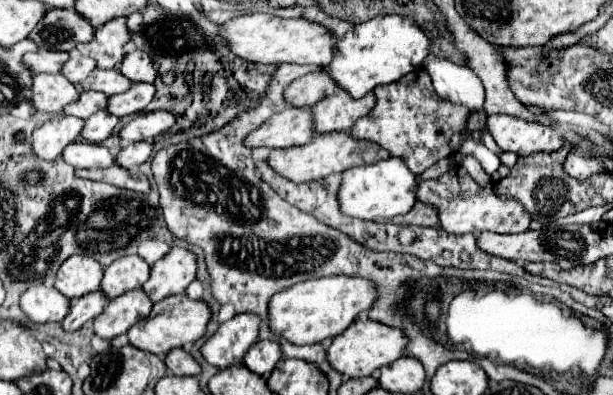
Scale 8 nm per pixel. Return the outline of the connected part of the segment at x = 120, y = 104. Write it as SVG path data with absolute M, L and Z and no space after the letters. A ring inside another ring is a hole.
M134 83L126 93L120 93L120 95L112 95L110 97L108 111L112 115L118 115L118 117L140 113L154 99L154 93L156 93L156 87L152 83L148 83L148 85Z

